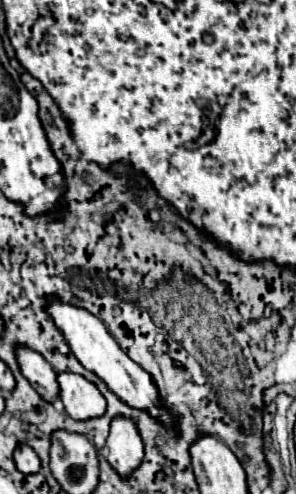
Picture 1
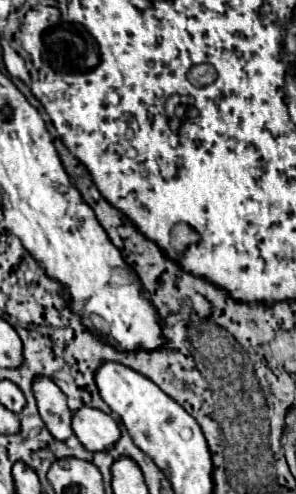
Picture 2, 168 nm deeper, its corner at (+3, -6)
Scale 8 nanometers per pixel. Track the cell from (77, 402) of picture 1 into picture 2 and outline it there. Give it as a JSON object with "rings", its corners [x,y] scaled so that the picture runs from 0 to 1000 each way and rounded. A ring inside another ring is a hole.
{"rings":[[[270,824],[250,836],[243,868],[270,897],[311,917],[365,913],[405,889],[405,864],[385,844],[311,824]]]}

